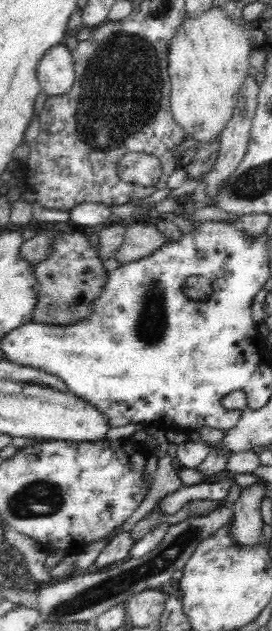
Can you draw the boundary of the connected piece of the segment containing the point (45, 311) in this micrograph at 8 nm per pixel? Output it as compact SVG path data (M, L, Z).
M74 232L56 237L52 251L33 267L36 276L38 302L32 311L32 322L55 326L70 325L88 317L90 304L103 290L109 271L103 266L104 259L93 248L88 236Z

